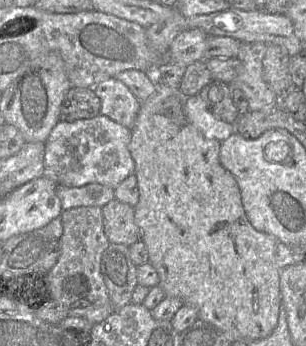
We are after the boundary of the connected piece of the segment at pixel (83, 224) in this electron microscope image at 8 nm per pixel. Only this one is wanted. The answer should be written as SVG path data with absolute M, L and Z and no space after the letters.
M81 206L63 210L61 219L63 234L59 239L60 255L57 263L46 274L48 298L60 303L66 309L68 314L67 317L82 317L93 325L98 324L114 312L101 273L102 255L110 244L103 229L102 207Z

